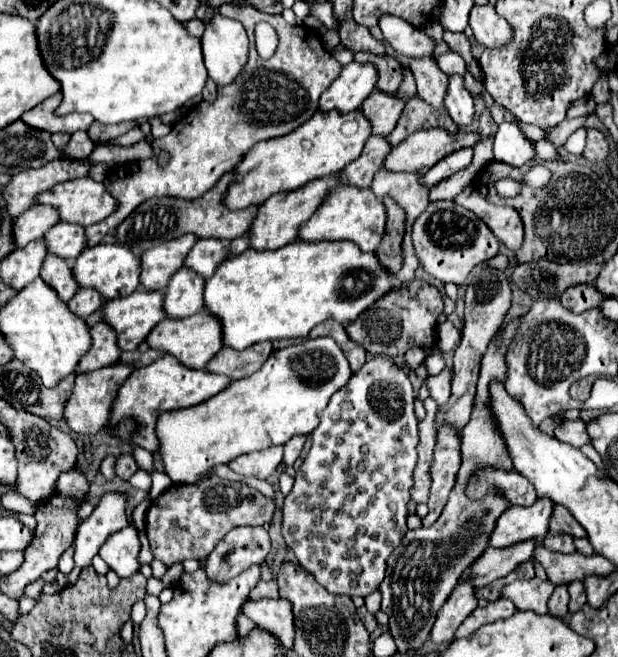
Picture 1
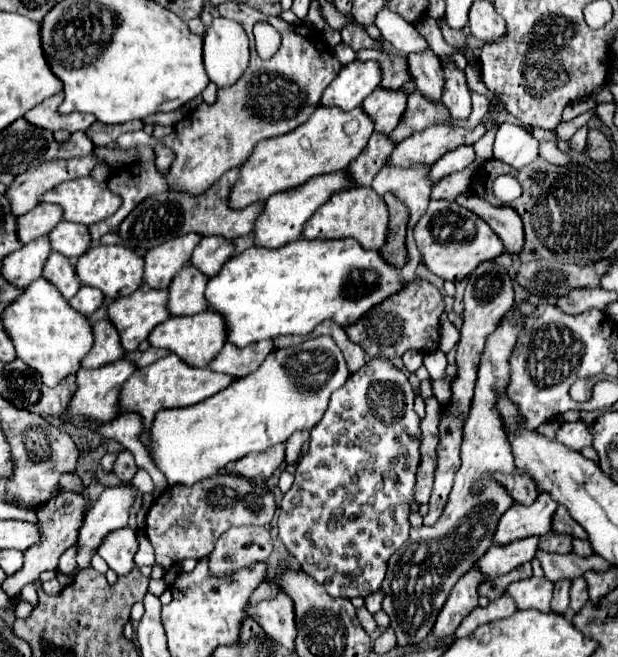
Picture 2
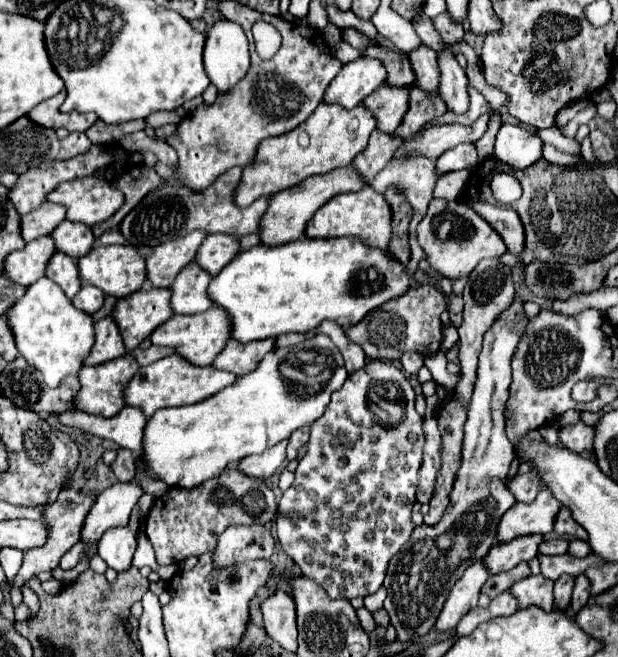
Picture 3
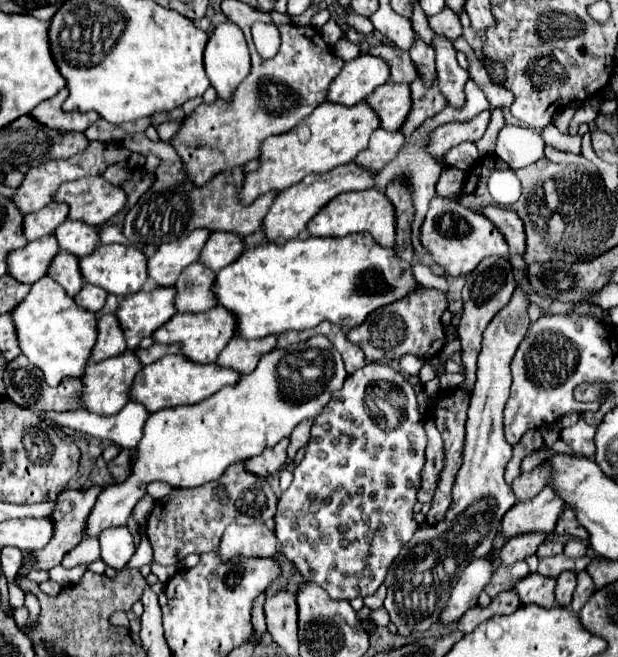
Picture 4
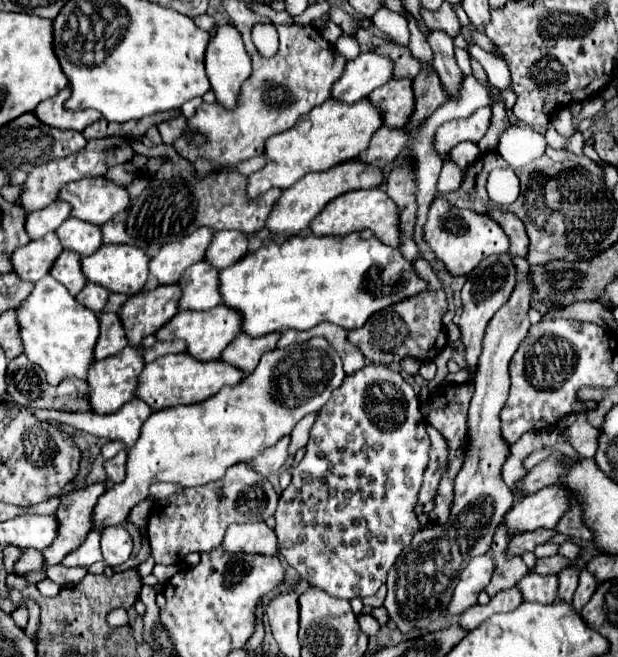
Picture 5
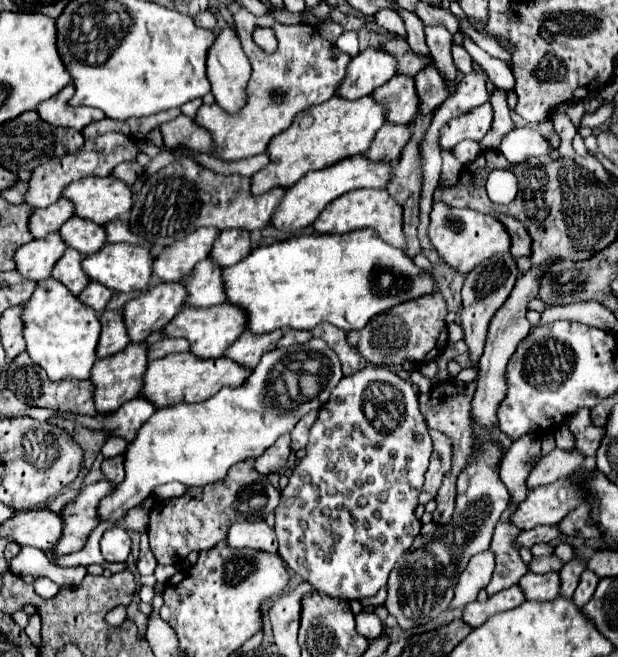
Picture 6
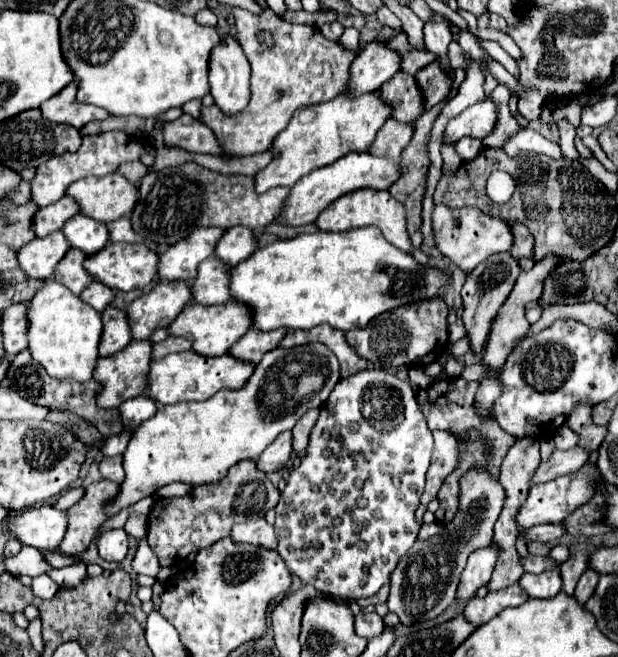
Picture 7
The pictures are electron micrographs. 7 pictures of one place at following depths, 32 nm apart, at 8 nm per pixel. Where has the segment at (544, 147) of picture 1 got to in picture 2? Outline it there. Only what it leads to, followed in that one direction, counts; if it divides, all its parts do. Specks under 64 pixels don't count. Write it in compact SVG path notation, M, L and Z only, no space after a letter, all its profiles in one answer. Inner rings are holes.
M542 140L538 146L538 152L540 152L540 158L544 158L552 164L568 164L570 162L570 158L562 150L558 150L558 146L550 140Z

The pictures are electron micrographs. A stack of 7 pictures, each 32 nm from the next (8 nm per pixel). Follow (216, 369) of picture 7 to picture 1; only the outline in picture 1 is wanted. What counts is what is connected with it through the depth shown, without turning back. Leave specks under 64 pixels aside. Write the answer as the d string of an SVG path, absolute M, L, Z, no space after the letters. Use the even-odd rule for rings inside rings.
M162 356L156 362L152 362L150 366L134 370L126 378L126 382L120 386L120 390L114 398L106 430L112 432L120 422L130 418L136 422L136 432L130 436L132 444L136 444L148 452L156 452L160 448L160 440L154 430L156 430L156 420L158 420L160 412L196 406L196 404L216 396L228 384L230 384L230 380L226 376L210 374L206 370L190 370L190 368L184 368L176 358Z

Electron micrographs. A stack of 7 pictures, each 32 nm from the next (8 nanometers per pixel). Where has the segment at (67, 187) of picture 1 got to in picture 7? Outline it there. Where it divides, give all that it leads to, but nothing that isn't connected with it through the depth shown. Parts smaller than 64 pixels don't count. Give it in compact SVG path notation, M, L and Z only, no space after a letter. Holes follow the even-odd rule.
M118 172L108 176L86 176L68 186L66 196L74 198L82 216L98 222L112 222L128 216L136 204L136 186Z

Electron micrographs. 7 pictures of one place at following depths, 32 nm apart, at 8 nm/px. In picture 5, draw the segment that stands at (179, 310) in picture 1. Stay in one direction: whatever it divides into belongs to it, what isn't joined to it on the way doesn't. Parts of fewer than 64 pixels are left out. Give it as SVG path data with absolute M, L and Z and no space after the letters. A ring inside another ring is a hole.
M204 262L192 264L178 280L182 296L178 300L180 310L208 310L220 304L216 296L216 276L214 268L208 268Z

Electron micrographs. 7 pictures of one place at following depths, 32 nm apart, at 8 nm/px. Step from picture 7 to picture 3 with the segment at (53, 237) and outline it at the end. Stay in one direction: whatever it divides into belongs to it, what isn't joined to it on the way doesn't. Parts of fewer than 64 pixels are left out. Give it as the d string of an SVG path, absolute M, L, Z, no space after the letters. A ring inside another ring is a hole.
M50 236L36 238L28 242L22 250L8 254L8 258L4 260L4 276L20 286L30 286L44 276L44 268L52 252L56 252L56 248L52 246Z

